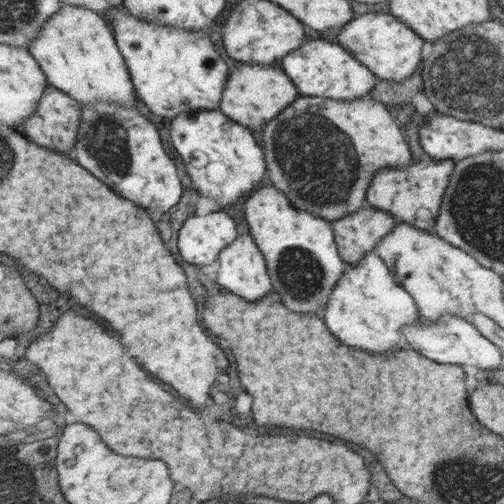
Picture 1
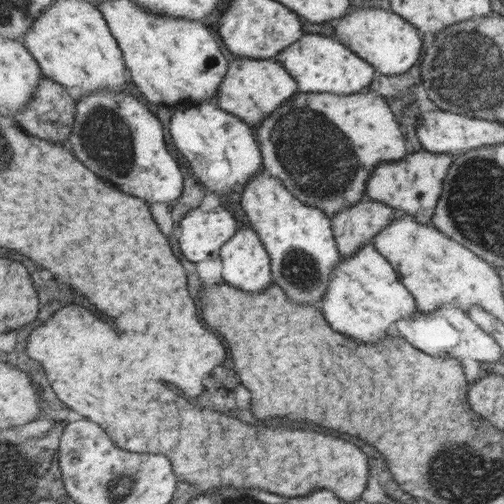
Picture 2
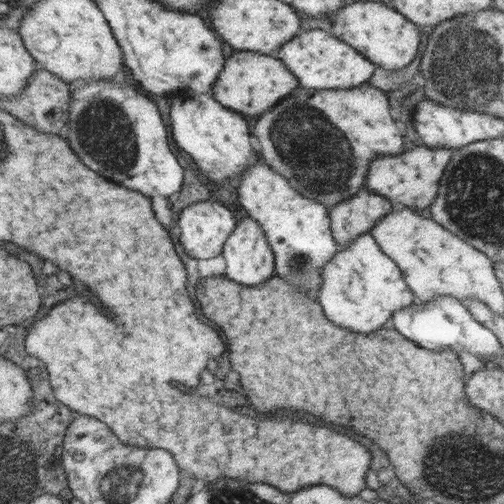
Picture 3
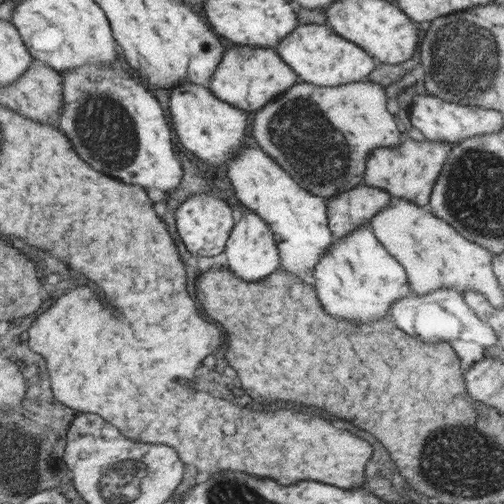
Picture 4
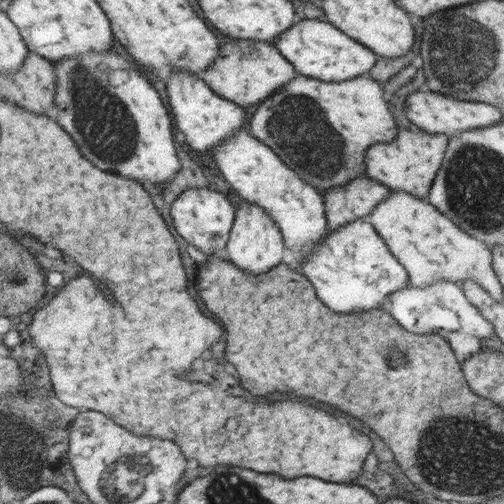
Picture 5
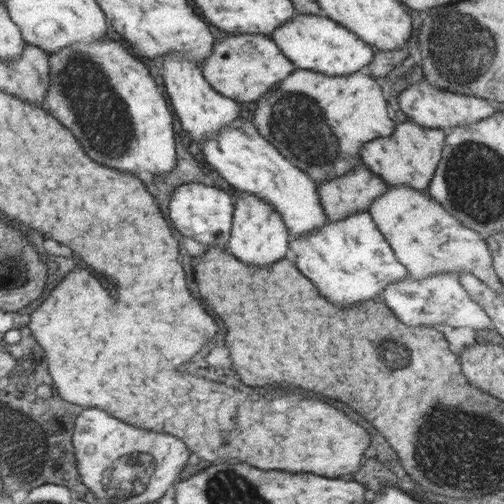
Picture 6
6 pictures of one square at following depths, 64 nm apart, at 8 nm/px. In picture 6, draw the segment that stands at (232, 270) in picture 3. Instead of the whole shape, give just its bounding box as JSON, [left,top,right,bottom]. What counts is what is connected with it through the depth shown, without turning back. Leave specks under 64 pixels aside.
[225,192,289,266]

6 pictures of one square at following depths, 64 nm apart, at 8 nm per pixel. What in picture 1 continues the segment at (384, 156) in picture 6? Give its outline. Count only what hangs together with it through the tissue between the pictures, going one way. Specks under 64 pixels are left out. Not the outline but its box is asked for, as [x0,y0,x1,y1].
[365,156,455,232]

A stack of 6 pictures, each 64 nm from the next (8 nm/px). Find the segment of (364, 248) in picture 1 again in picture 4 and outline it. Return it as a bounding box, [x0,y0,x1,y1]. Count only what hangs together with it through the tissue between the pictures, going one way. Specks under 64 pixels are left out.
[325,182,391,238]

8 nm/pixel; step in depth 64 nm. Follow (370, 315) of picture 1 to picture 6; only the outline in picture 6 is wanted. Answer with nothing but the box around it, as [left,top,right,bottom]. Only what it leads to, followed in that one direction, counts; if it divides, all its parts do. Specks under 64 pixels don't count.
[289,210,407,306]

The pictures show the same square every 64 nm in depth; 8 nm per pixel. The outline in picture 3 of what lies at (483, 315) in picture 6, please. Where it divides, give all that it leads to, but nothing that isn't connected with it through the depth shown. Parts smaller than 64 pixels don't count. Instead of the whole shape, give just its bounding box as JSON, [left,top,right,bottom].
[391,296,501,356]

